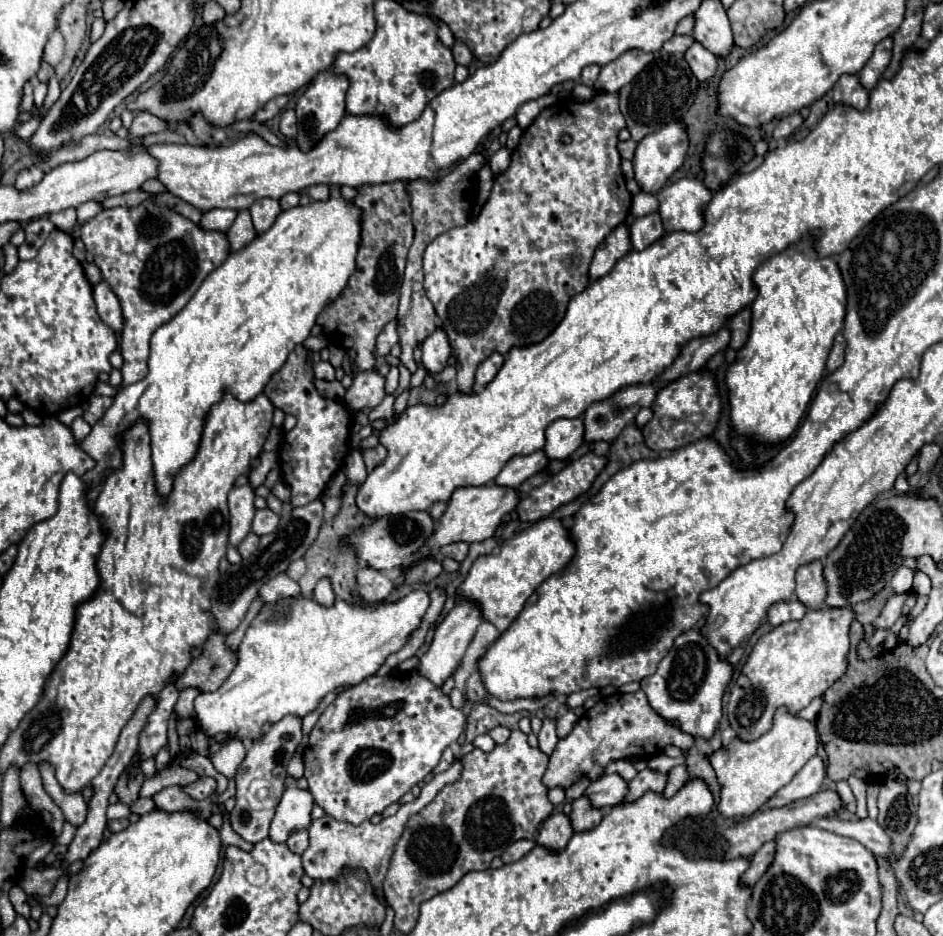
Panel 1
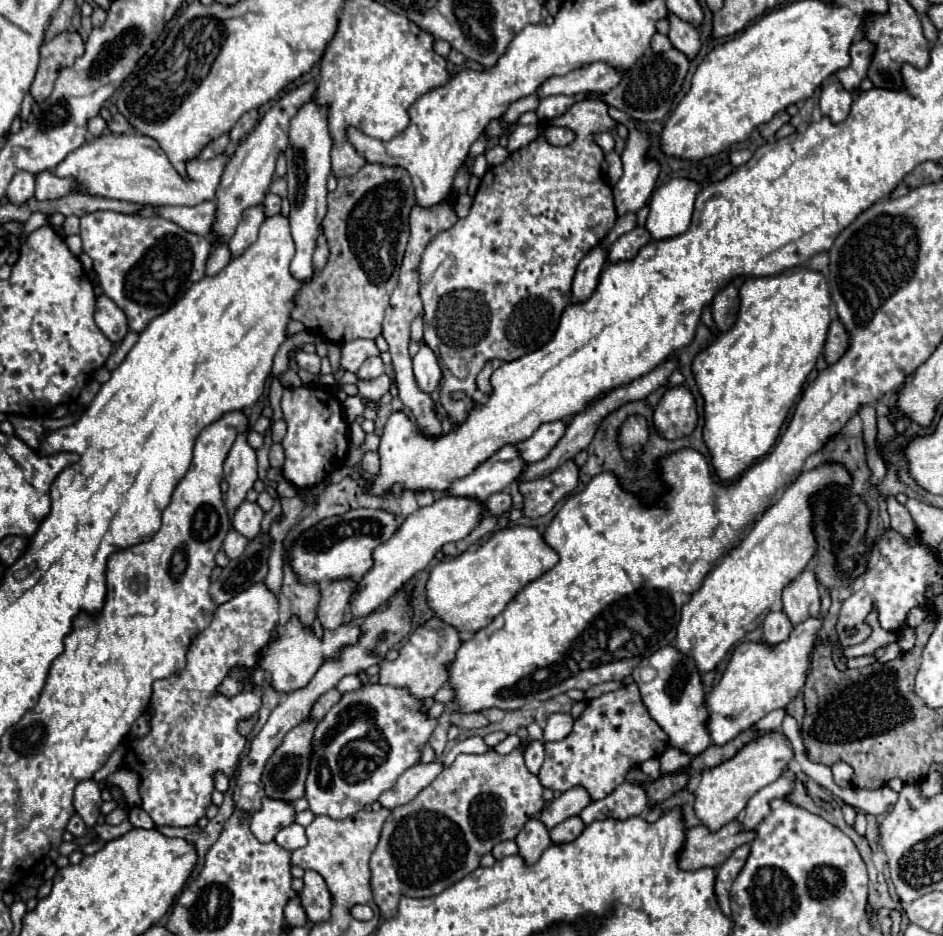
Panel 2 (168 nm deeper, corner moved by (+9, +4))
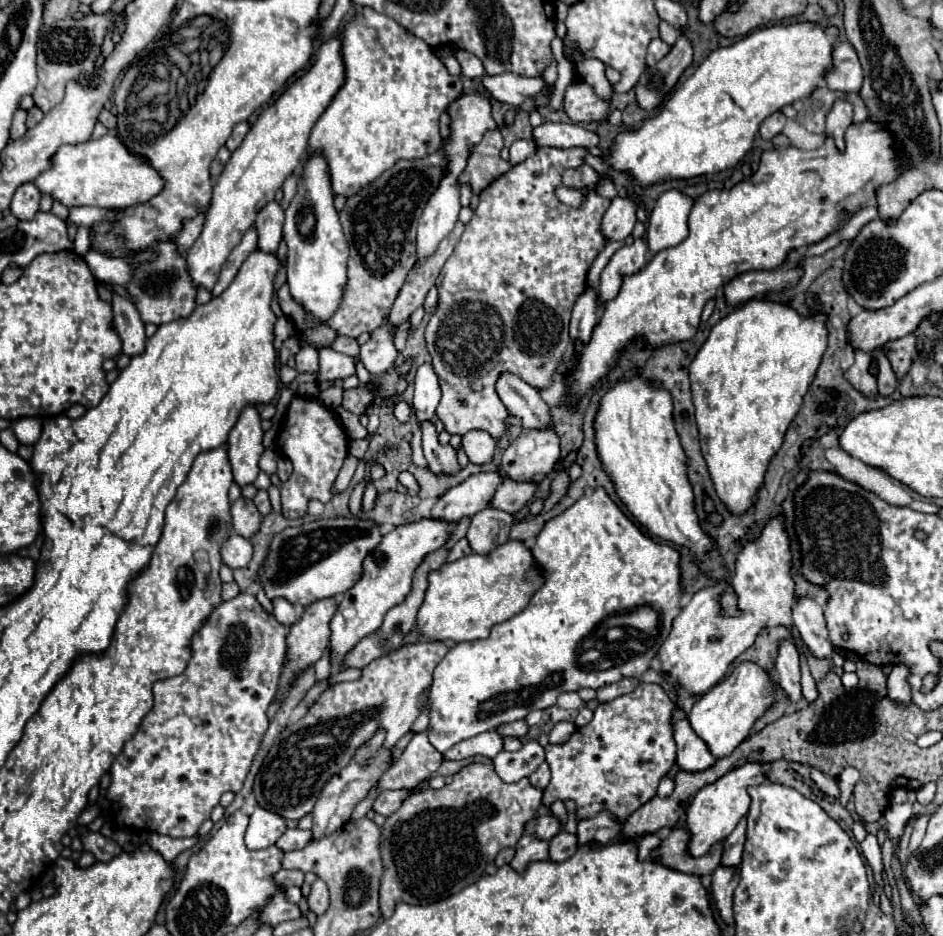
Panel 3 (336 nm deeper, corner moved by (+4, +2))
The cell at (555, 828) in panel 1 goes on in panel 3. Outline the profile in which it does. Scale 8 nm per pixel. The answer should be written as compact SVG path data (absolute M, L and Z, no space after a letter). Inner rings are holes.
M525 833L519 839L519 843L517 843L515 849L517 849L517 853L515 853L513 861L511 861L511 867L515 871L519 871L519 873L529 863L533 863L533 861L545 861L545 859L549 859L549 843L545 839L535 837L535 835L527 835Z

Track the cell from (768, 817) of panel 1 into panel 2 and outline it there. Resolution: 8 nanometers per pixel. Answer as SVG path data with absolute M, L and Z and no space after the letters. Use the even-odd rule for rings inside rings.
M738 821L724 825L720 831L710 833L704 825L686 831L684 847L678 853L678 867L684 871L694 871L702 867L716 869L722 865L730 853L754 839L754 831L746 833Z

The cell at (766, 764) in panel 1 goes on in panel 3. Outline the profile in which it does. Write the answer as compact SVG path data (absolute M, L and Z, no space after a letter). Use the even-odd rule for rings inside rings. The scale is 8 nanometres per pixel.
M749 761L741 767L731 769L727 775L723 775L721 779L717 779L715 783L705 785L695 799L691 801L689 809L687 809L687 829L691 831L691 843L689 843L689 853L693 857L701 857L709 851L709 847L717 841L723 841L727 835L731 835L731 831L737 827L739 819L747 815L749 811L749 787L757 787L767 779L765 773L765 763L759 761Z

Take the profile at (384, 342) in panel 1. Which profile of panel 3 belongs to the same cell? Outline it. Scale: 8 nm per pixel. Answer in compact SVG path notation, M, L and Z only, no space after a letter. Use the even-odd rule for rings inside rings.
M331 347L319 349L319 381L345 379L357 373L357 359L337 353Z

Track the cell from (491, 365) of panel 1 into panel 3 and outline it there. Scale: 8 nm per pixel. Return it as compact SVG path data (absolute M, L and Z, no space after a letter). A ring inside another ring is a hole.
M501 373L495 383L495 389L507 411L519 417L527 429L535 429L549 423L547 403L541 399L539 391L527 385L521 377L513 373Z

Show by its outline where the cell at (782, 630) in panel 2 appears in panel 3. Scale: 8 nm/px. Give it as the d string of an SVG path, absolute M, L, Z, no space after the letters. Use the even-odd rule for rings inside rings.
M783 639L779 643L779 653L775 659L775 673L779 677L781 689L787 693L787 697L793 703L801 701L801 685L799 685L799 655L795 645L789 639Z

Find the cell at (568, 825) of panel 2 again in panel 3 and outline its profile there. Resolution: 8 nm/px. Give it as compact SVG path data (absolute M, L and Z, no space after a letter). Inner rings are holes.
M561 829L561 831L549 841L549 845L551 845L551 849L549 849L549 859L551 859L551 861L565 861L565 859L569 859L569 857L577 851L577 847L579 847L577 835L567 833L565 829Z

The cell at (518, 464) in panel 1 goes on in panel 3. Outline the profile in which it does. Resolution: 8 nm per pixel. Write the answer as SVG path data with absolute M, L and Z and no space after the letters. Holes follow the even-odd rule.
M501 471L475 473L439 497L431 511L431 517L445 519L451 523L457 523L463 517L473 517L475 513L489 507L497 487L503 481L505 473Z

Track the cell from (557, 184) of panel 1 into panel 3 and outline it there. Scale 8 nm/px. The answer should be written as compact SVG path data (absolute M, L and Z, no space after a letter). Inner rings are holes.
M541 147L533 157L513 165L507 173L497 177L479 195L481 201L473 219L465 225L455 251L445 261L437 277L439 303L427 323L425 339L443 391L437 417L449 433L463 435L471 429L485 429L491 437L499 439L507 431L507 409L495 391L497 377L503 371L511 371L531 387L547 389L569 351L571 337L567 329L571 309L575 299L585 291L591 263L607 245L607 237L601 233L601 219L611 205L609 199L589 191L587 187L581 189L585 197L581 207L569 207L557 199L555 189L563 185L563 171L581 167L585 155L589 155L589 151L577 147Z

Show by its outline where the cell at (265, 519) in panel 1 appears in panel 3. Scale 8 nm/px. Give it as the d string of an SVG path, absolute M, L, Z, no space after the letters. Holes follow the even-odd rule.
M239 497L235 503L231 503L231 515L233 515L235 533L243 535L247 539L259 531L261 521L263 521L255 503L251 499L245 499L245 497Z

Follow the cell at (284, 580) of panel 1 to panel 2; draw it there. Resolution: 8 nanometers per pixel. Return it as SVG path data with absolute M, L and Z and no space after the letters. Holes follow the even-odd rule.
M256 583L250 589L244 589L230 601L218 605L214 611L212 623L198 633L188 649L188 663L186 667L168 677L154 681L152 699L148 705L150 713L150 731L144 737L128 737L124 741L126 753L122 759L122 767L134 771L140 777L140 799L142 809L152 817L156 827L170 825L170 827L190 827L196 825L200 817L206 815L206 809L212 805L212 791L214 791L214 775L224 773L232 777L238 767L240 753L246 745L246 737L238 731L238 723L250 719L262 705L262 689L266 683L266 671L256 667L262 657L262 651L276 639L278 627L278 599L264 583ZM232 669L244 669L254 689L244 689L234 697L224 697L218 693L218 685Z

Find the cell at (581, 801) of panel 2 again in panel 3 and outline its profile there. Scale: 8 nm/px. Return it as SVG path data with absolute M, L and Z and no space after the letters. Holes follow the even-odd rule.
M551 813L539 815L531 823L527 823L525 831L531 833L531 835L535 835L535 837L539 837L539 839L549 841L551 837L555 837L561 831L561 821L555 815L551 815Z

